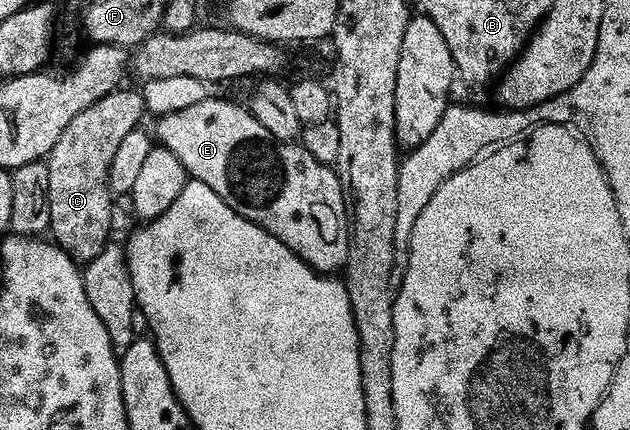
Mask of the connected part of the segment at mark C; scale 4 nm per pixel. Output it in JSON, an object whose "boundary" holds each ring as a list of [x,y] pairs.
{"boundary":[[[123,87],[118,92],[100,99],[88,111],[80,111],[72,123],[68,123],[68,131],[60,135],[60,143],[50,153],[48,158],[48,178],[51,205],[51,225],[49,232],[59,248],[80,265],[89,264],[92,259],[106,249],[111,240],[110,233],[114,229],[114,201],[110,191],[110,168],[116,159],[116,151],[120,151],[120,143],[124,143],[127,135],[132,135],[142,124],[142,116],[147,116],[146,101],[141,92],[133,93],[129,87]]]}

